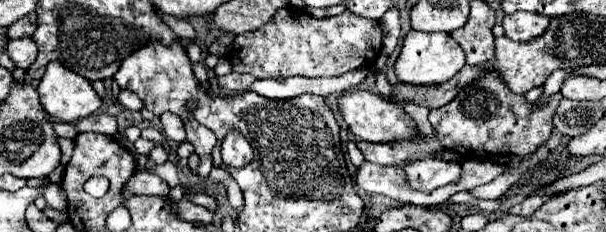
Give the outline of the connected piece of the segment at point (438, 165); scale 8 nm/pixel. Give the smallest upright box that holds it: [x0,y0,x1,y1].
[404,157,460,191]

